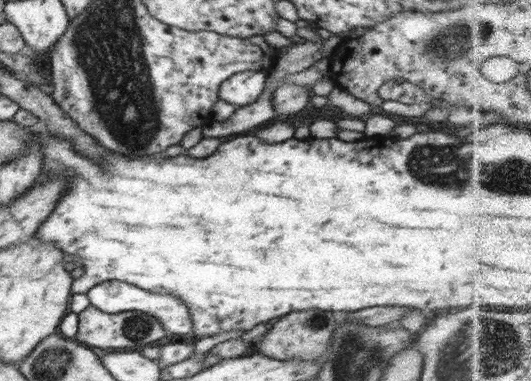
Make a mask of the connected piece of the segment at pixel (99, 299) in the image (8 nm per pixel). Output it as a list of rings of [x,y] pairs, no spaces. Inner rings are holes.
[[[108,280],[90,288],[86,296],[90,300],[90,305],[106,314],[118,314],[130,310],[145,312],[157,318],[169,334],[179,334],[185,337],[192,330],[192,319],[188,307],[179,298],[174,298],[169,294],[156,294],[151,290],[142,290],[128,282]]]

